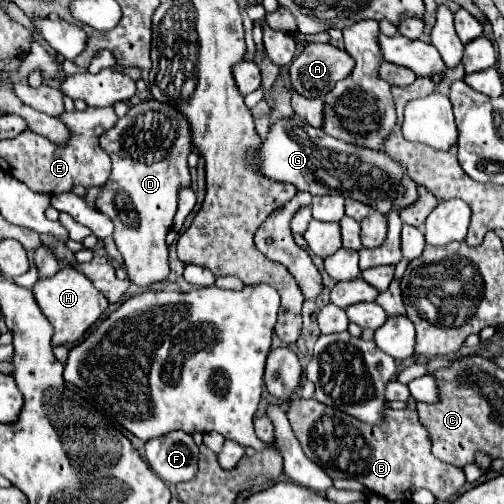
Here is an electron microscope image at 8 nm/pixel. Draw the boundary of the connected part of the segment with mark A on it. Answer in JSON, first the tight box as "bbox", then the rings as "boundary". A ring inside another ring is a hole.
{"bbox":[289,44,355,98],"boundary":[[[305,44],[301,54],[291,64],[291,70],[289,70],[291,84],[305,98],[319,98],[319,96],[325,96],[335,86],[335,82],[347,78],[353,66],[355,66],[353,58],[345,50],[335,48],[333,44]]]}

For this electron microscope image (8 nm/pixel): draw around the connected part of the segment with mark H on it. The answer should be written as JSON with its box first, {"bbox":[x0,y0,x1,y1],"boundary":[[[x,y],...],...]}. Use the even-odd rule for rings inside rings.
{"bbox":[33,268,109,346],"boundary":[[[61,268],[55,276],[39,280],[33,286],[33,294],[41,312],[45,314],[45,318],[51,322],[55,330],[51,342],[53,346],[61,346],[61,344],[77,346],[109,306],[107,298],[87,280],[85,274],[81,274],[75,268]]]}

